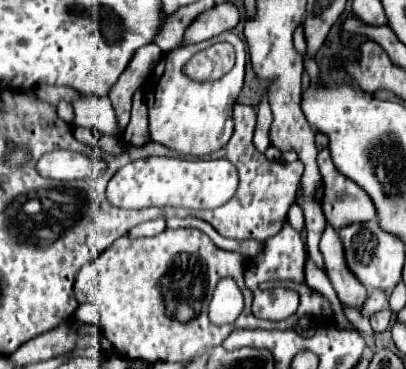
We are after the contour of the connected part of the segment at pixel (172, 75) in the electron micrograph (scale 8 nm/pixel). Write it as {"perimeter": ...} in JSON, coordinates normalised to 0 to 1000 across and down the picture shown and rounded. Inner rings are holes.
{"perimeter":[[[567,84],[542,89],[537,100],[522,100],[517,111],[463,122],[424,144],[409,144],[379,182],[379,198],[389,203],[389,214],[374,209],[355,230],[355,263],[360,263],[365,301],[369,301],[374,382],[399,388],[453,420],[507,420],[507,415],[547,404],[576,355],[571,295],[601,230],[601,171],[606,171],[606,122],[586,95]],[[542,111],[562,111],[576,122],[576,138],[581,138],[576,187],[527,225],[493,225],[493,220],[463,214],[448,198],[448,176],[493,133],[507,133]]]}

